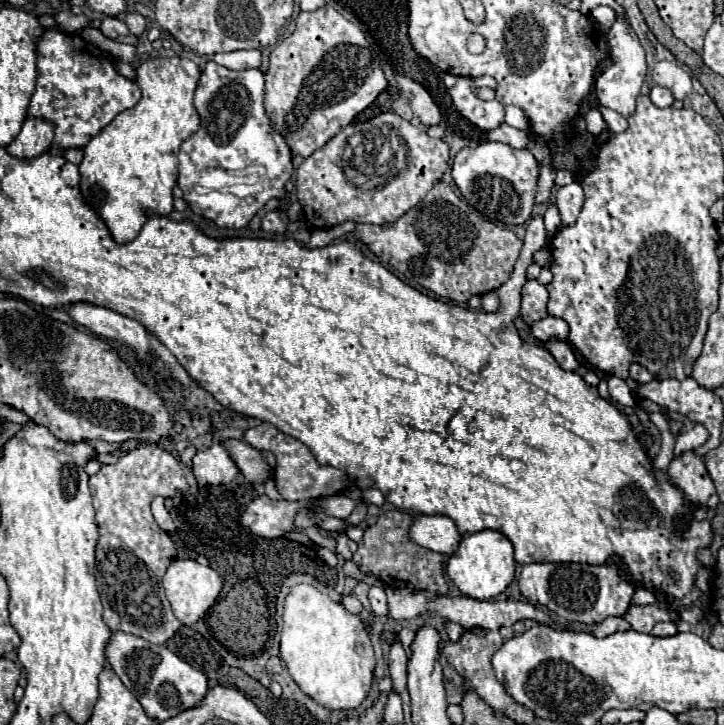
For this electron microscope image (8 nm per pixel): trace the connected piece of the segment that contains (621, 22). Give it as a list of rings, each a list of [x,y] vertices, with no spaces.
[[[626,14],[618,16],[614,26],[610,28],[608,46],[610,46],[610,56],[614,58],[614,64],[604,74],[600,74],[596,78],[596,96],[598,96],[602,106],[616,110],[618,114],[628,118],[636,110],[636,98],[640,96],[640,88],[642,88],[642,82],[646,78],[648,66],[646,66],[646,52],[638,40],[638,36],[634,34]]]

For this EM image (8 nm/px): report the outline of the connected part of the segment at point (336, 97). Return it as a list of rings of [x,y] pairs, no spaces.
[[[322,6],[314,12],[300,12],[294,32],[272,50],[264,108],[290,150],[308,158],[368,108],[386,86],[388,80],[364,32],[332,6]]]

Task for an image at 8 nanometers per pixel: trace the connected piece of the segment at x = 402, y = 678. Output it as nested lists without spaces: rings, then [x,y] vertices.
[[[396,638],[390,646],[390,654],[388,654],[388,666],[390,666],[390,676],[394,682],[396,692],[400,694],[406,688],[406,674],[404,674],[404,666],[408,664],[408,656],[402,648],[402,642]]]

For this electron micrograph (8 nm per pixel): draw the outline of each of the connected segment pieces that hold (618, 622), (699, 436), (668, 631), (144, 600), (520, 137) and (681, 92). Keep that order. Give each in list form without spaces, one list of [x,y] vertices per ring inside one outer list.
[[[606,618],[604,622],[600,622],[594,630],[594,636],[598,638],[604,638],[608,634],[614,634],[614,632],[624,632],[624,630],[630,630],[632,626],[628,626],[628,622],[624,618]]]
[[[694,424],[692,430],[682,432],[682,434],[676,438],[674,456],[680,456],[680,454],[684,454],[684,452],[690,452],[692,448],[702,446],[706,440],[708,440],[708,430],[706,430],[704,426],[700,426],[700,424]]]
[[[658,622],[654,628],[652,628],[652,636],[674,636],[678,630],[676,630],[676,624],[674,622]]]
[[[144,444],[122,456],[116,464],[102,464],[102,468],[90,476],[88,484],[100,534],[96,544],[96,584],[104,606],[104,622],[112,632],[126,632],[154,644],[166,644],[180,628],[180,622],[172,614],[170,602],[162,588],[162,576],[176,558],[176,546],[170,536],[156,524],[150,512],[150,502],[154,496],[182,496],[188,492],[188,482],[180,462],[160,446]]]
[[[502,124],[500,128],[488,132],[488,140],[492,140],[492,142],[504,142],[504,144],[508,144],[512,148],[526,148],[528,134],[522,132],[522,130],[516,130],[516,128],[508,126],[508,124]]]
[[[658,62],[652,78],[658,86],[668,88],[676,100],[684,100],[692,92],[692,78],[678,64]]]

